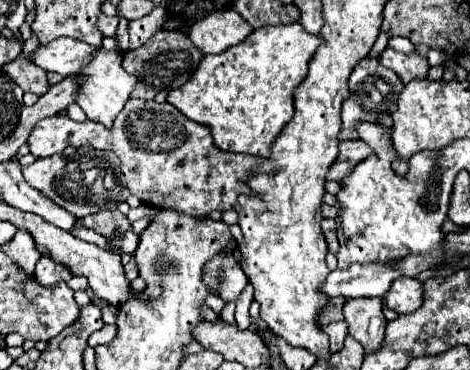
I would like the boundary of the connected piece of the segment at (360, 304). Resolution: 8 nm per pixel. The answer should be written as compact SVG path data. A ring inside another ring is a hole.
M347 299L345 307L343 307L343 315L349 327L349 335L355 337L363 347L365 353L373 353L377 351L377 347L381 347L383 335L385 335L385 317L383 317L383 299Z

